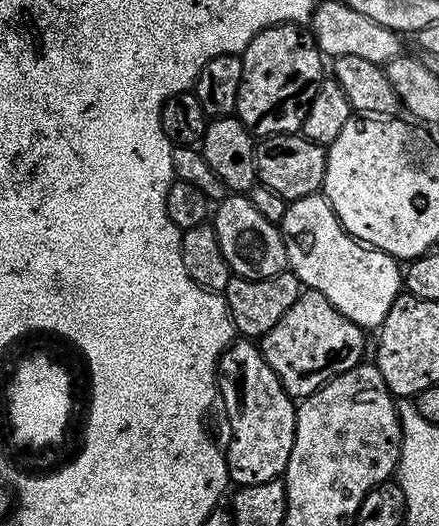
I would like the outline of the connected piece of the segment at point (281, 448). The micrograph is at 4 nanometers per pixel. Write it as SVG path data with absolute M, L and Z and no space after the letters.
M241 343L229 349L223 364L224 371L226 368L229 372L238 372L245 383L241 392L241 413L233 428L233 445L227 448L229 471L232 483L237 486L271 484L280 481L289 469L297 437L298 405L285 391L264 355L249 345L252 343Z

